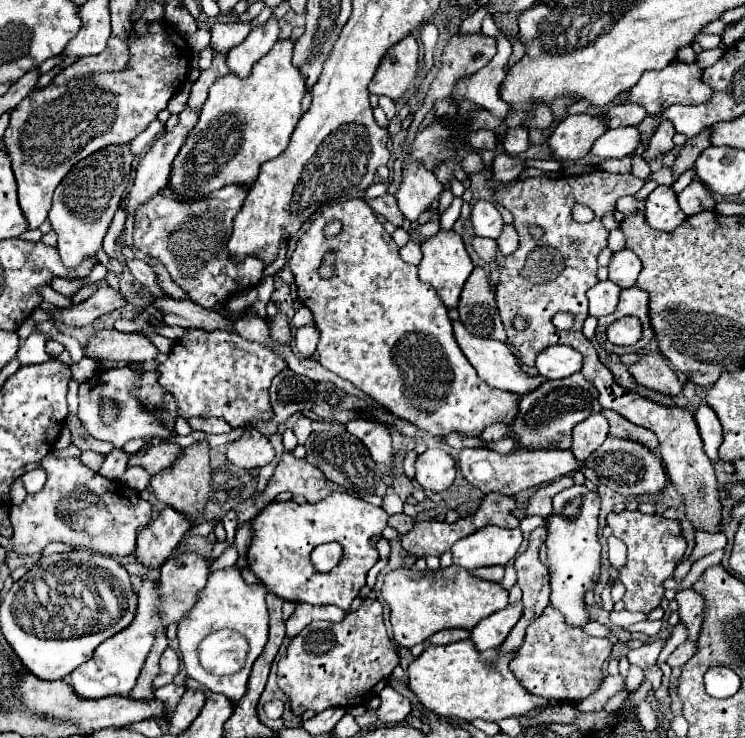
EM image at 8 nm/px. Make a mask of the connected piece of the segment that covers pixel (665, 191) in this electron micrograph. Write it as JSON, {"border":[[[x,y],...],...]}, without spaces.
{"border":[[[658,186],[646,200],[644,200],[644,218],[650,228],[672,232],[684,220],[684,212],[678,208],[676,194],[668,186]]]}

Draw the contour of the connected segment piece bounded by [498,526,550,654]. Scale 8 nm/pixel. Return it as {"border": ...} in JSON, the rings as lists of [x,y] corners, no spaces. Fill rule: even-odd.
{"border":[[[536,528],[530,534],[530,546],[524,554],[520,554],[514,562],[516,574],[518,574],[518,586],[524,592],[522,598],[522,618],[518,620],[518,624],[512,628],[512,632],[508,634],[508,638],[504,640],[504,644],[498,648],[502,654],[512,654],[524,640],[526,628],[542,614],[542,610],[548,604],[548,596],[550,596],[550,576],[546,566],[540,562],[538,558],[538,548],[546,538],[546,528]]]}

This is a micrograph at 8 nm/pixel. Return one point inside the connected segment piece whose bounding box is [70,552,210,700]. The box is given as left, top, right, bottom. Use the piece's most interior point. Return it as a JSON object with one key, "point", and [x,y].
{"point":[115,666]}

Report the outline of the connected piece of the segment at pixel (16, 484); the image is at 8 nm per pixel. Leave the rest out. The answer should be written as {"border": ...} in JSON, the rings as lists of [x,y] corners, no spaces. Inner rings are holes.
{"border":[[[16,478],[14,482],[12,482],[12,486],[10,486],[10,500],[12,500],[12,504],[18,504],[18,502],[24,502],[24,498],[26,498],[26,488],[22,486],[22,478]]]}

